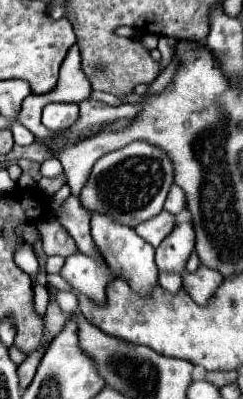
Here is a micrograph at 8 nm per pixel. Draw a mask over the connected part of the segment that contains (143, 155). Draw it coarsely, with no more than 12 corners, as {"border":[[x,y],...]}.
{"border":[[151,143],[107,153],[81,205],[137,227],[163,211],[173,165]]}

